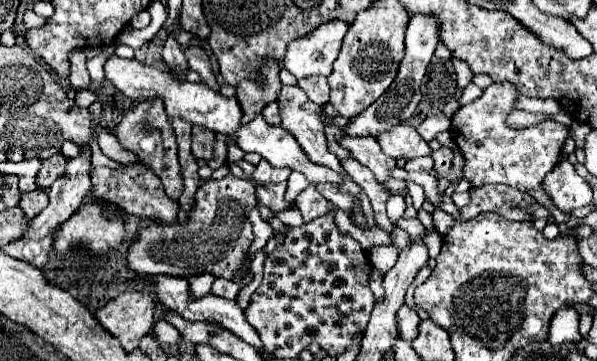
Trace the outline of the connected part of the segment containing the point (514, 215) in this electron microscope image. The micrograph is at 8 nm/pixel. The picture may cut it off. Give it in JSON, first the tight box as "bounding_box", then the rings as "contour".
{"bounding_box":[460,186,550,222],"contour":[[[480,186],[470,188],[470,202],[460,208],[460,222],[470,220],[484,212],[496,212],[508,220],[528,220],[534,222],[538,218],[550,218],[550,210],[536,202],[530,194],[512,190],[510,186]]]}

